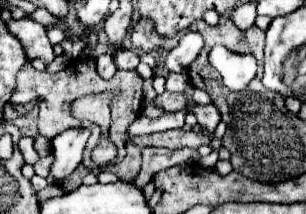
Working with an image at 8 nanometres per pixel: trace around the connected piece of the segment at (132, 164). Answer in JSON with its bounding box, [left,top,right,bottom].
[111,144,141,182]

